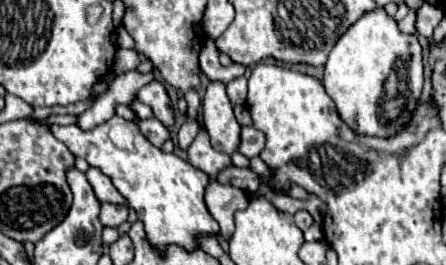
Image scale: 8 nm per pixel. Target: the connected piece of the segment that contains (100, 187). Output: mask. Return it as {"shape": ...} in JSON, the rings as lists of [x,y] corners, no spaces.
{"shape":[[[89,167],[87,171],[87,181],[91,183],[95,195],[99,201],[107,201],[107,203],[115,203],[115,205],[125,205],[129,209],[129,215],[127,221],[131,224],[137,221],[137,215],[135,211],[131,211],[127,199],[123,199],[123,195],[119,195],[119,191],[115,189],[115,185],[111,183],[111,179],[107,175],[103,175],[99,169],[95,167]]]}

